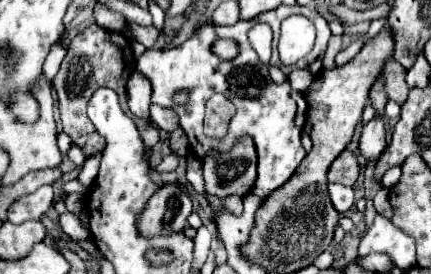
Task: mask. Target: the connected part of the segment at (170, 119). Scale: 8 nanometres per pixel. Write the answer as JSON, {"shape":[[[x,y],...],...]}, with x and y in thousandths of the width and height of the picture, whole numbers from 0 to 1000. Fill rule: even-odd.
{"shape":[[[350,394],[348,398],[350,445],[369,467],[369,474],[383,474],[383,482],[401,482],[415,467],[415,431],[401,401],[392,394]]]}

